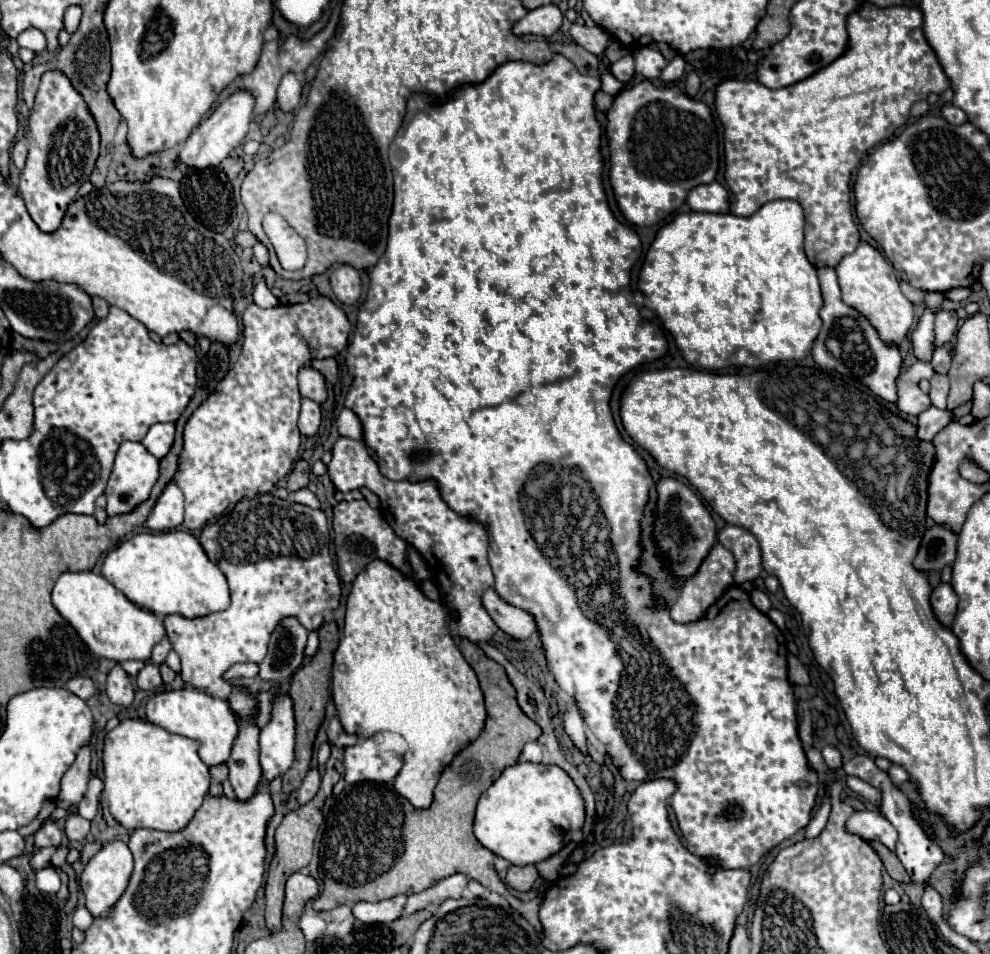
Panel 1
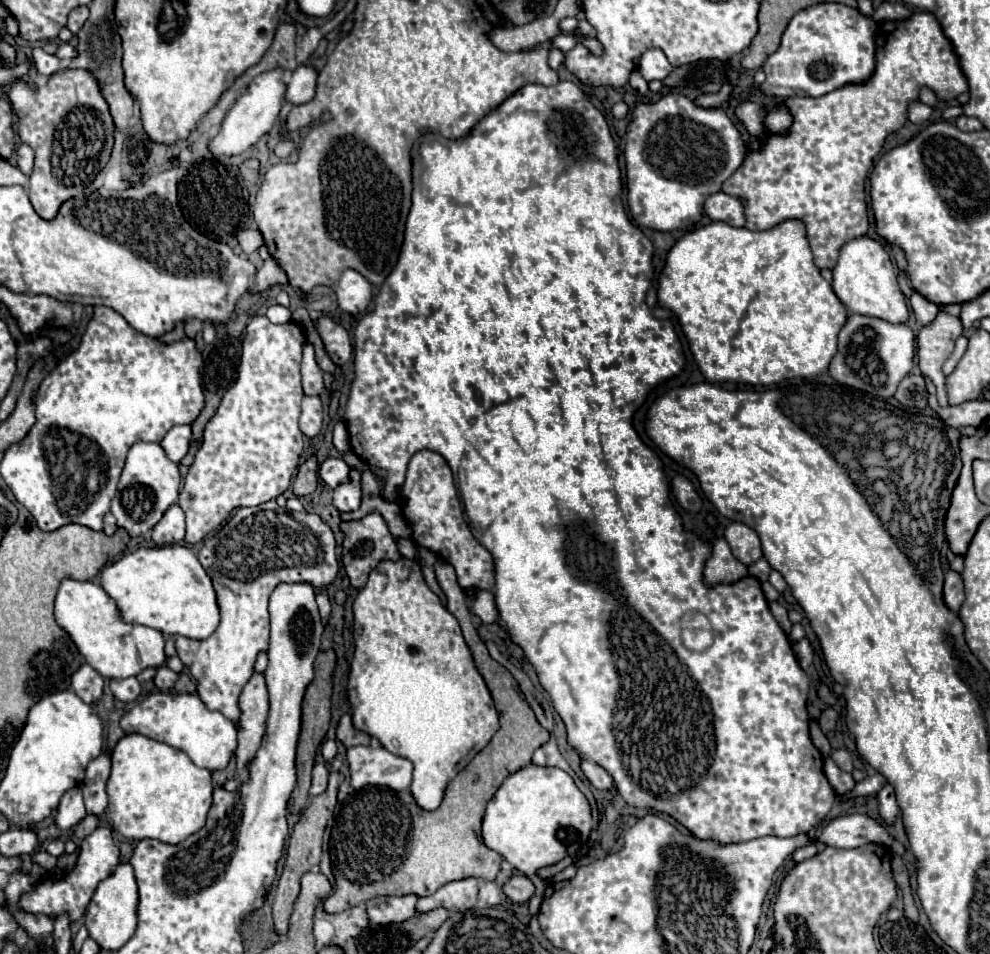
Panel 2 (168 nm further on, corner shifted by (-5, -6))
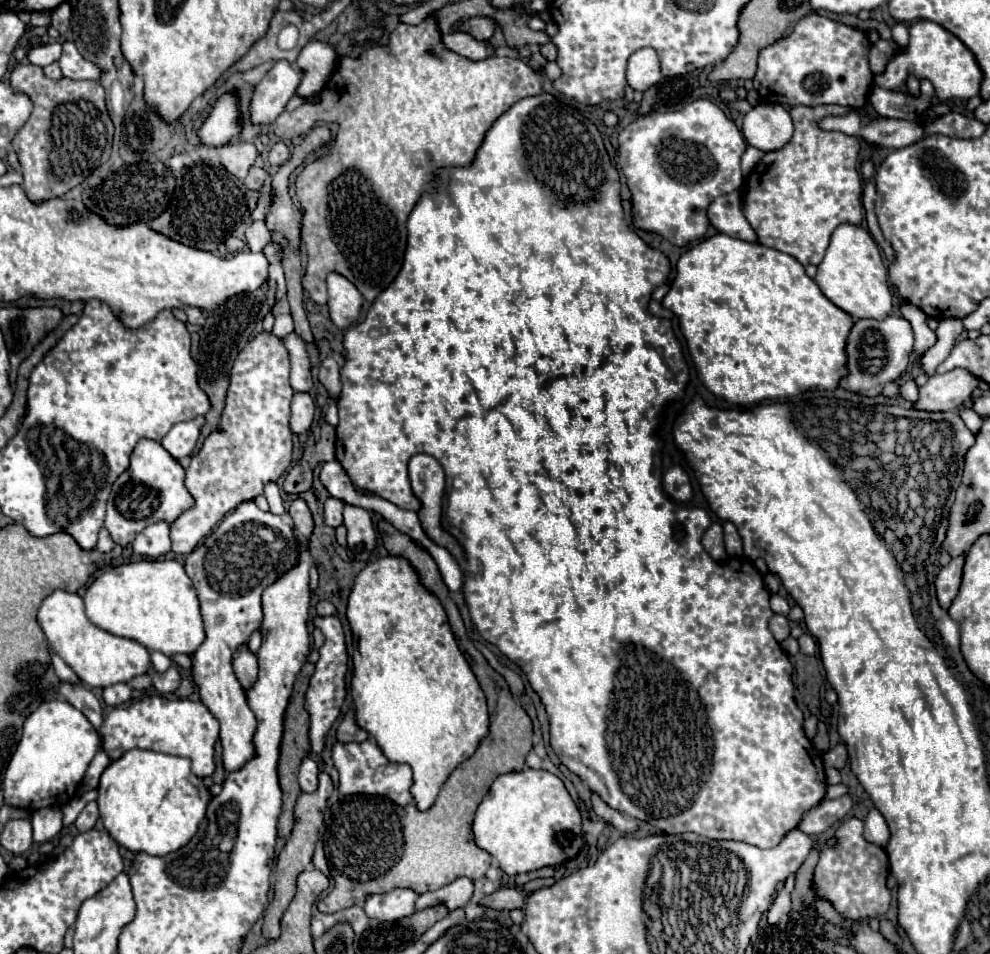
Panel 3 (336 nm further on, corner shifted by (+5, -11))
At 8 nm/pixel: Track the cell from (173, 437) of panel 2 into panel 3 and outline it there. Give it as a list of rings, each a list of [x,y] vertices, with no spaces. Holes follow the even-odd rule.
[[[196,417],[192,421],[176,423],[164,437],[162,437],[162,447],[178,461],[182,457],[188,457],[192,449],[196,447],[200,427],[204,425],[204,417]]]

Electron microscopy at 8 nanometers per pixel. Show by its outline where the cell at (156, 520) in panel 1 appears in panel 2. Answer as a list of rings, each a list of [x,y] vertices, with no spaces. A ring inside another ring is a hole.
[[[178,504],[170,506],[162,520],[152,528],[152,542],[158,546],[178,544],[184,540],[184,512]]]

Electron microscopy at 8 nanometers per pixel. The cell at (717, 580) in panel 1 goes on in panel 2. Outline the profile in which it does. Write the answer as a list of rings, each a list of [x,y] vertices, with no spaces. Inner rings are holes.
[[[724,536],[718,538],[714,542],[712,558],[706,562],[706,568],[704,568],[704,582],[710,586],[720,584],[720,582],[732,584],[732,582],[744,578],[746,574],[748,574],[748,568],[734,558]]]

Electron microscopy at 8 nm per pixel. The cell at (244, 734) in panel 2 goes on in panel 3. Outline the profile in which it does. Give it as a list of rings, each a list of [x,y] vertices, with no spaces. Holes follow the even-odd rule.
[[[246,645],[240,647],[240,651],[234,655],[234,673],[240,681],[240,685],[244,689],[250,689],[256,679],[258,679],[258,663],[256,663],[256,655],[252,655]]]

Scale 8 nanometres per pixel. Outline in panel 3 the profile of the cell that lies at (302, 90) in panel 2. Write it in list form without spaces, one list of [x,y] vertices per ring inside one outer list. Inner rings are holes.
[[[310,41],[296,59],[296,67],[302,71],[302,79],[294,95],[304,99],[310,99],[312,95],[316,95],[324,87],[334,65],[336,65],[334,49],[326,43]]]

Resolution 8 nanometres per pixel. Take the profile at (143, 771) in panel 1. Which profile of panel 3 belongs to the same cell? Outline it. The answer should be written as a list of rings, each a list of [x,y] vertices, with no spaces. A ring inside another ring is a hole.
[[[130,749],[104,769],[98,783],[96,801],[100,809],[100,819],[116,843],[120,843],[122,847],[134,853],[144,851],[148,855],[168,855],[184,847],[192,839],[192,835],[198,831],[198,825],[206,815],[206,807],[210,799],[212,795],[202,783],[202,779],[190,771],[188,759],[146,751],[146,749]]]

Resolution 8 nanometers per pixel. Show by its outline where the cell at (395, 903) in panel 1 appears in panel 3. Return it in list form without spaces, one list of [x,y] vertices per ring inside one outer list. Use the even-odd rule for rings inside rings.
[[[394,889],[390,893],[368,897],[368,901],[364,903],[364,911],[370,919],[376,921],[396,921],[416,911],[416,897],[418,895],[412,889]]]

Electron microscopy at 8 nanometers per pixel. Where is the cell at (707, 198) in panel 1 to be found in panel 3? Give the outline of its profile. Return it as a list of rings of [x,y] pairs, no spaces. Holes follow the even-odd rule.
[[[739,187],[732,193],[714,199],[714,205],[708,207],[708,219],[718,231],[732,235],[736,239],[754,243],[754,241],[758,241],[756,233],[752,231],[752,227],[748,227],[748,221],[744,219],[742,209],[740,209],[742,191],[743,187]]]

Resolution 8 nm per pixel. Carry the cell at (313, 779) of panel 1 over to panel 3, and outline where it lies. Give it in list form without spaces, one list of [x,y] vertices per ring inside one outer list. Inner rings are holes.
[[[306,757],[300,765],[300,773],[298,773],[298,783],[300,783],[300,789],[304,793],[312,793],[316,791],[318,787],[318,765],[314,763],[314,759]]]

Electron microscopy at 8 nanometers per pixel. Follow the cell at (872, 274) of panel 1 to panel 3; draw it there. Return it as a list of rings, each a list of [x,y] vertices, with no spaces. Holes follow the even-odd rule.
[[[840,225],[830,239],[828,251],[818,265],[816,283],[822,293],[854,319],[882,321],[892,311],[892,293],[888,289],[888,267],[872,235],[862,227]]]

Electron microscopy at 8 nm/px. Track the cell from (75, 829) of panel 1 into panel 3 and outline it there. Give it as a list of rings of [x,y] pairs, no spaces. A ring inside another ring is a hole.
[[[90,801],[84,809],[82,809],[82,813],[78,815],[78,819],[76,819],[76,829],[80,831],[80,833],[84,833],[84,831],[90,831],[94,825],[96,825],[96,821],[98,821],[98,805],[96,805],[96,801]]]

